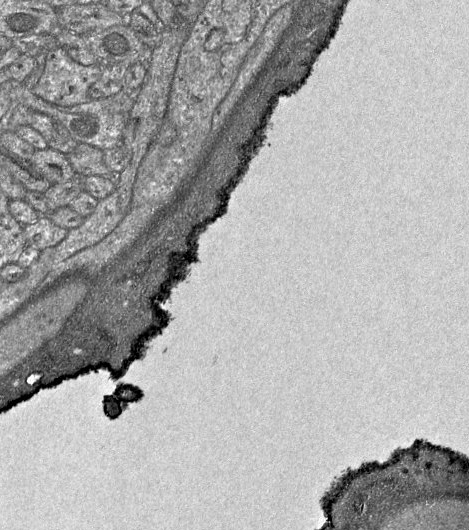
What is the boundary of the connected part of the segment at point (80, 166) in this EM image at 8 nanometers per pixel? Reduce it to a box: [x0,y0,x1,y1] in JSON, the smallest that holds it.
[65,143,113,177]

